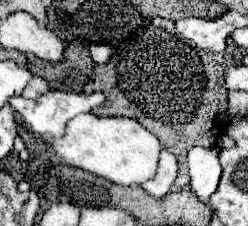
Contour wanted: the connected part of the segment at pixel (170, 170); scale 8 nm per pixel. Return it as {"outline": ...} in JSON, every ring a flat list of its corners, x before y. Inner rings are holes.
{"outline":[[162,150,160,152,160,162,158,162,156,176,150,178,148,182,144,182,142,190,146,194,152,194,152,196,164,196,166,192,170,192,170,186,172,186,172,182,176,178,176,172,178,172,176,158,172,158,170,152]]}

